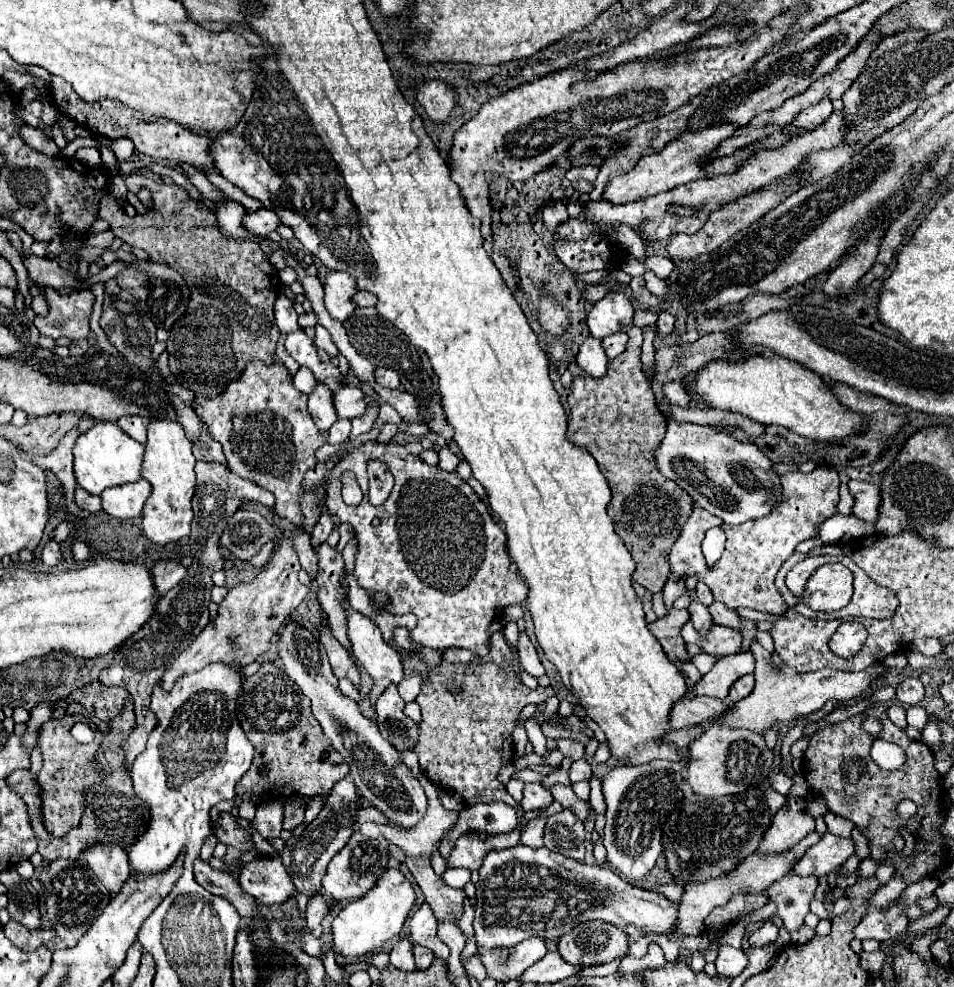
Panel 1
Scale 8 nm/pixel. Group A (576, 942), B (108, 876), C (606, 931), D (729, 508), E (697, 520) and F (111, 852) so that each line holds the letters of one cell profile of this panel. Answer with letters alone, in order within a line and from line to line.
A C
B F
D
E

